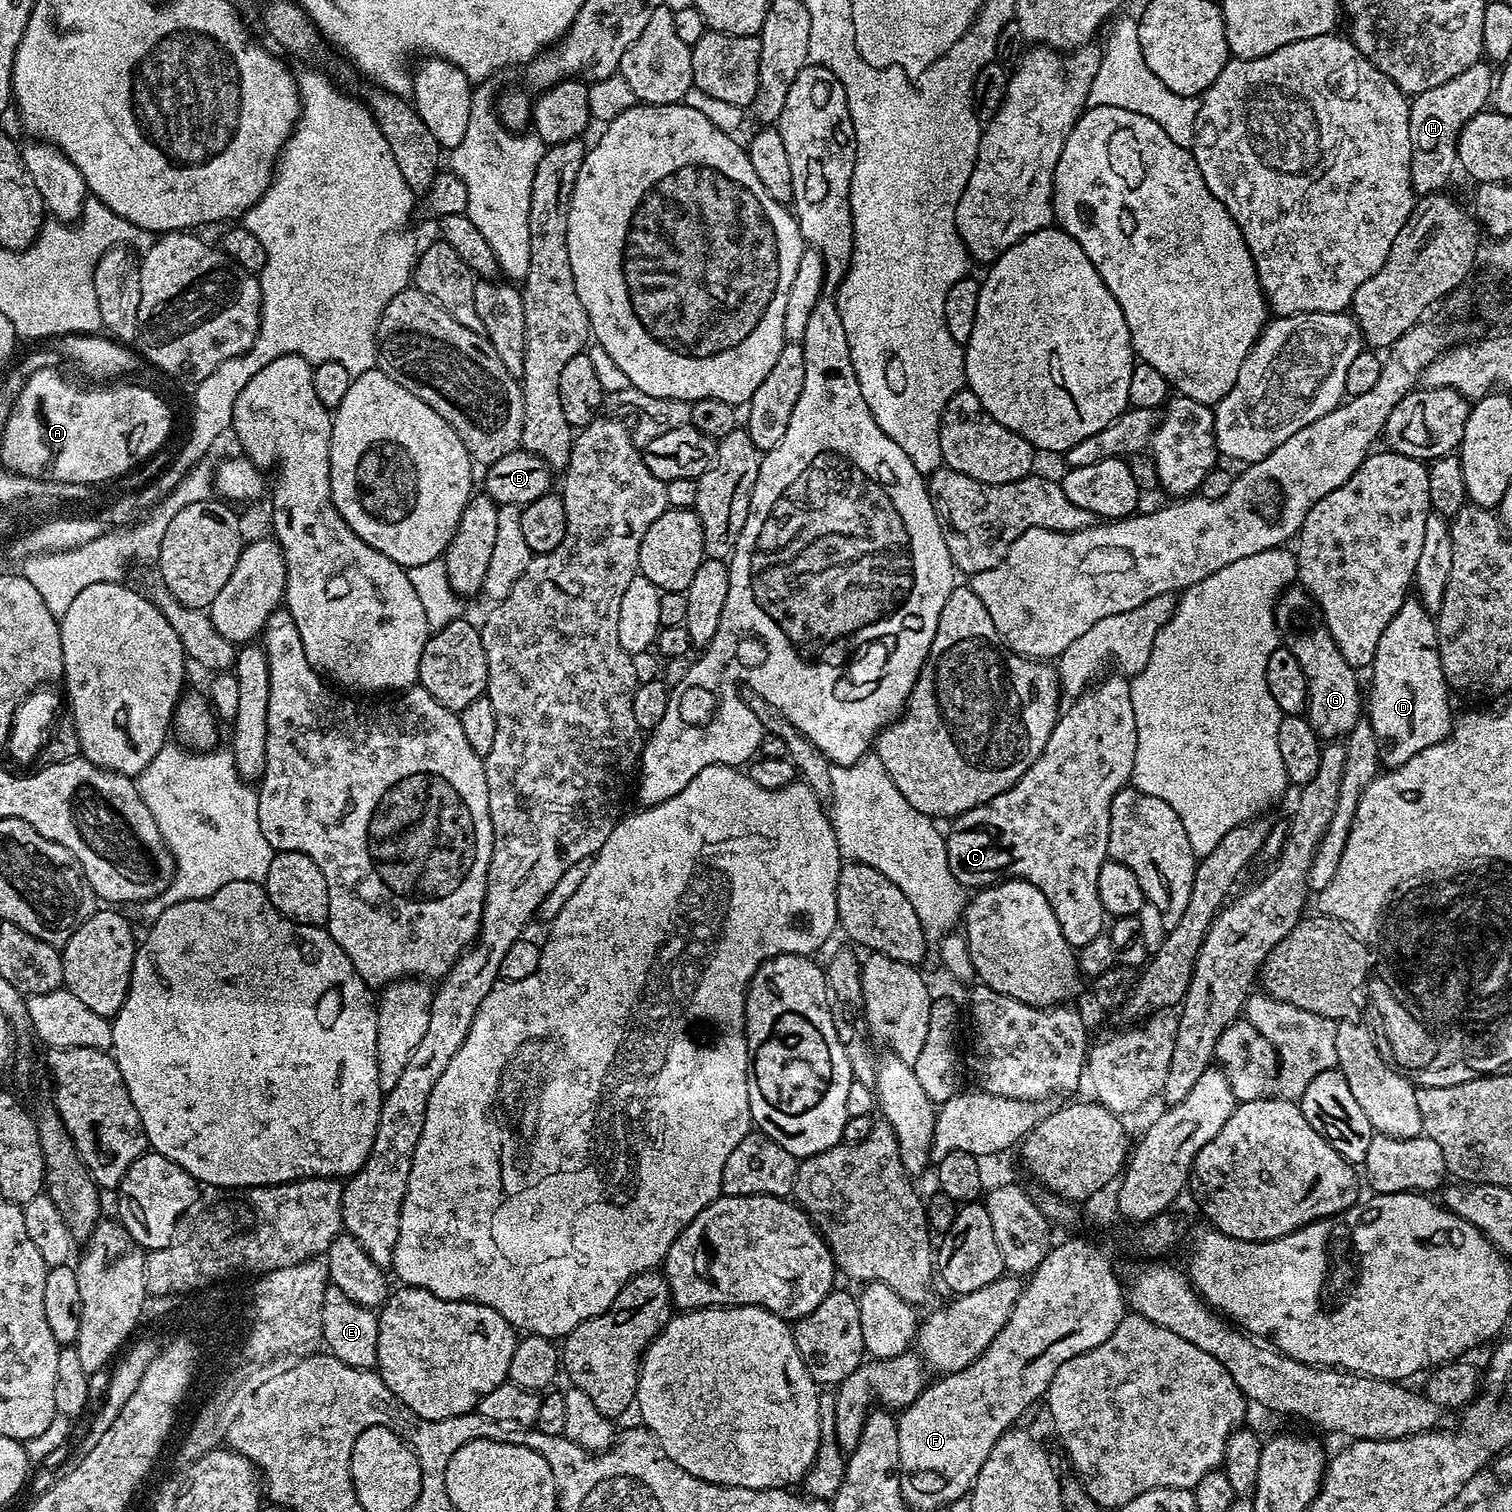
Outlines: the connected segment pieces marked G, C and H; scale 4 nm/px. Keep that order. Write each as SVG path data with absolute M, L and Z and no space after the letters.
M1299 586L1285 587L1276 601L1276 627L1287 634L1286 647L1298 658L1308 679L1306 718L1316 735L1324 742L1347 737L1362 719L1362 684L1356 681L1357 669L1352 668L1338 650L1334 638L1318 619L1311 596Z
M1115 675L1093 683L1069 703L1072 704L1069 708L1067 705L1061 711L1044 753L1012 788L955 817L952 829L946 832L950 870L965 889L991 888L1005 880L1030 882L1046 894L1046 902L1050 902L1066 942L1077 950L1105 931L1106 913L1102 898L1098 898L1098 874L1109 859L1110 802L1131 781L1134 770L1136 727L1134 702L1130 702L1132 685L1123 675Z
M1481 62L1470 66L1470 70L1462 70L1458 78L1450 78L1450 82L1444 82L1442 86L1434 86L1430 90L1420 92L1411 97L1408 113L1410 114L1410 150L1412 161L1410 162L1410 182L1417 197L1431 196L1432 193L1441 191L1444 183L1452 176L1452 171L1457 171L1456 143L1460 137L1460 131L1474 118L1474 114L1485 111L1484 104L1494 96L1494 68L1488 62Z

